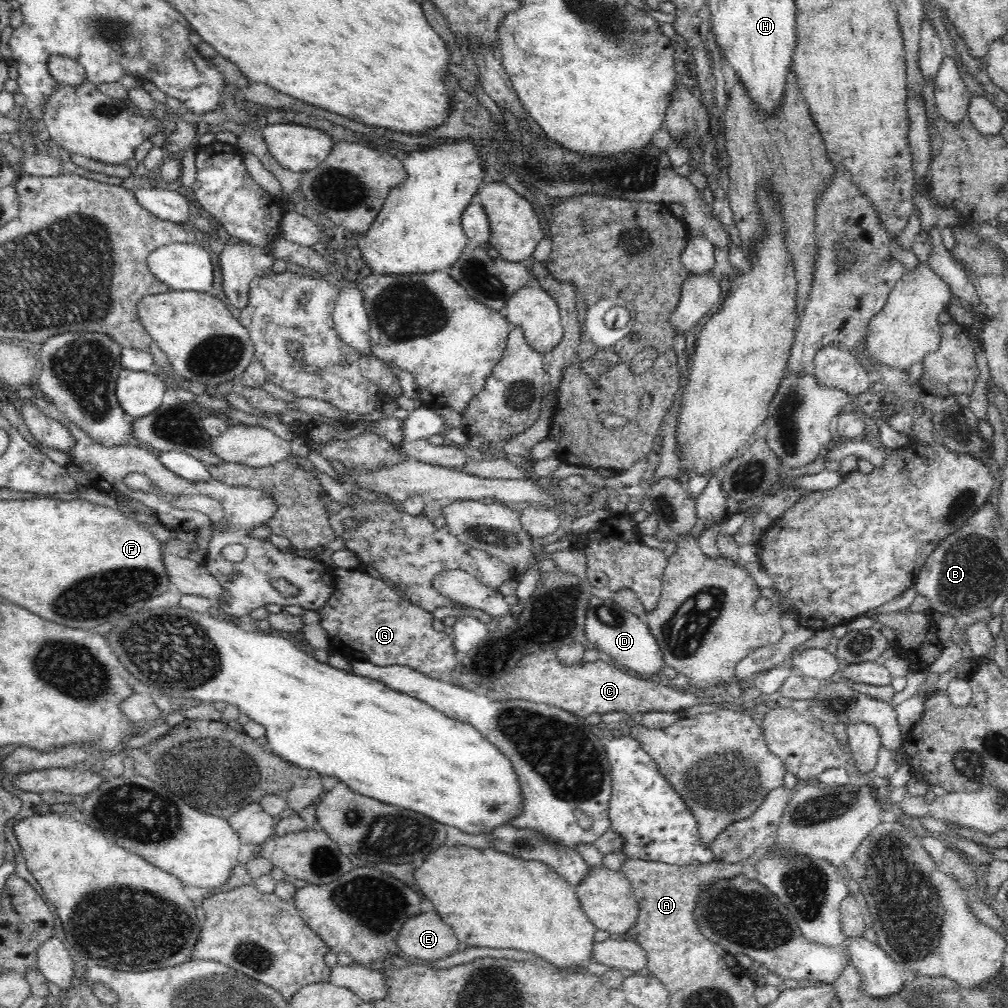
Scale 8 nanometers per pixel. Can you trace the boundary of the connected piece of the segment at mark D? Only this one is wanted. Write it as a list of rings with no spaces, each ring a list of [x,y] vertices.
[[[590,597],[587,600],[586,621],[584,621],[585,635],[590,647],[598,648],[604,658],[618,665],[631,668],[640,674],[661,674],[665,666],[663,656],[654,635],[648,625],[640,617],[626,611],[616,604],[613,597]]]

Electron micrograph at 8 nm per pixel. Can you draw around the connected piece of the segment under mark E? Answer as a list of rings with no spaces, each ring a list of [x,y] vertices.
[[[418,914],[410,918],[398,934],[399,949],[410,961],[429,962],[456,954],[458,938],[438,914]]]

